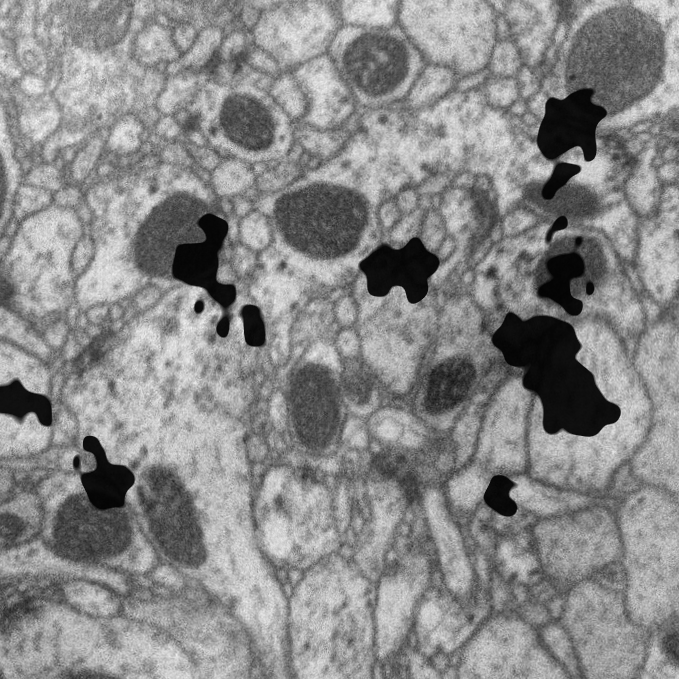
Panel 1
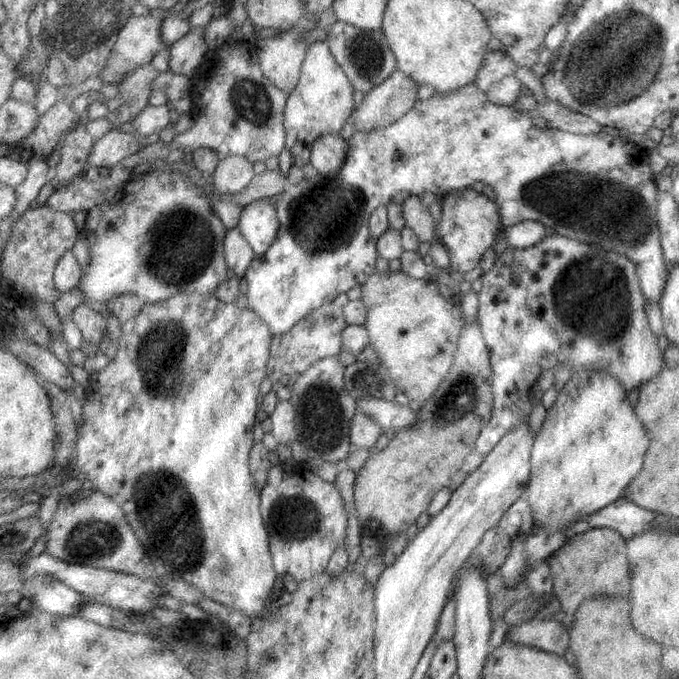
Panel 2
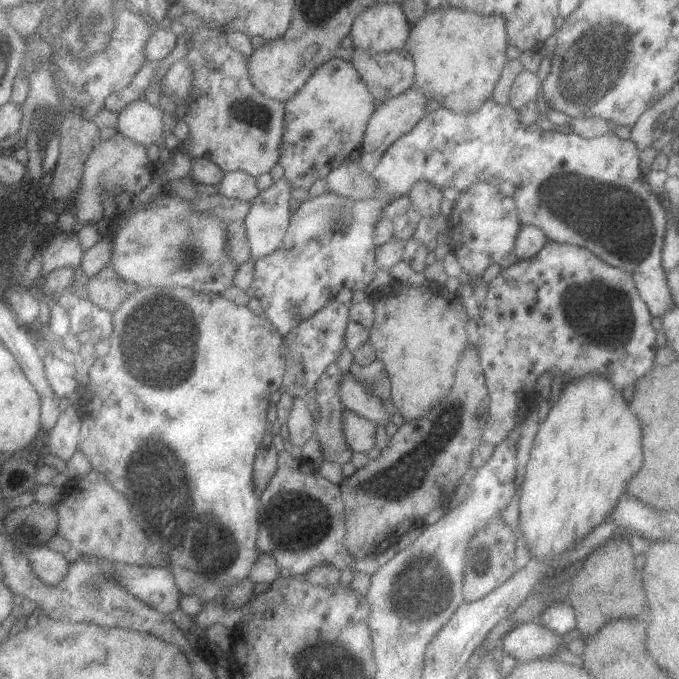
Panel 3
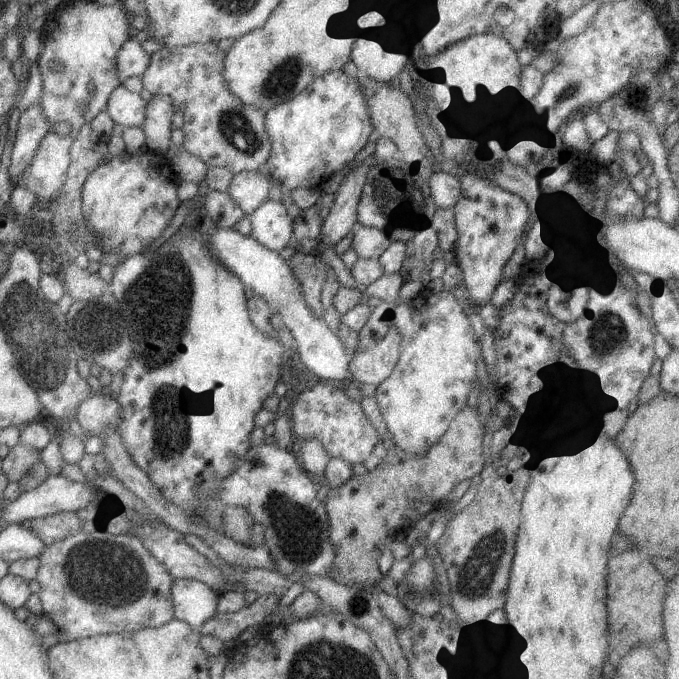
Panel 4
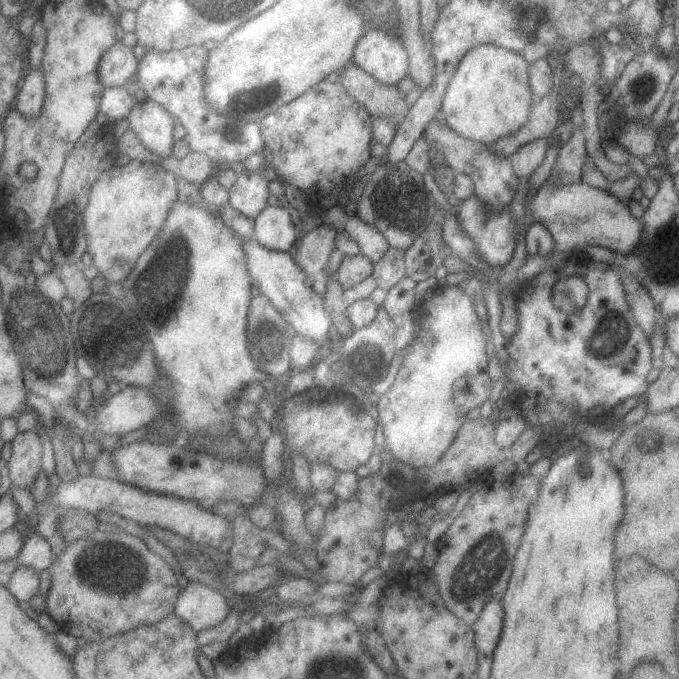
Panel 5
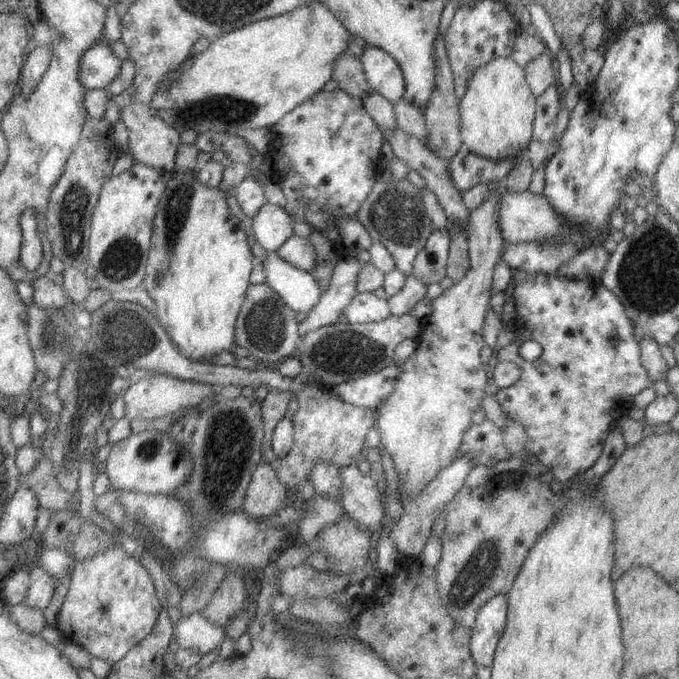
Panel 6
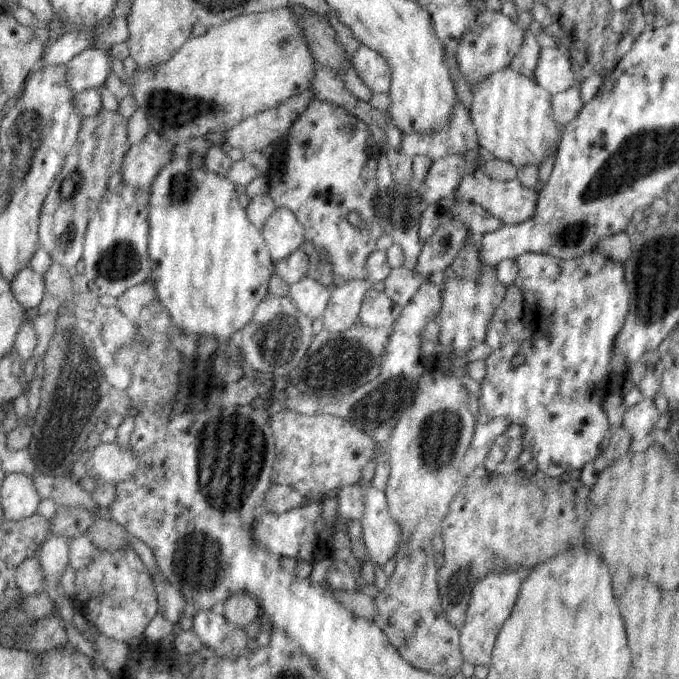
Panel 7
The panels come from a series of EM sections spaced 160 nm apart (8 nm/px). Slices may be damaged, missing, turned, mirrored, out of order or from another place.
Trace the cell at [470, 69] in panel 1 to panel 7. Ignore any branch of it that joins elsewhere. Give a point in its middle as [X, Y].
[513, 119]

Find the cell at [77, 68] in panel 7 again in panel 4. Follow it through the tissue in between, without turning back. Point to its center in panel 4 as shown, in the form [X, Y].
[132, 61]

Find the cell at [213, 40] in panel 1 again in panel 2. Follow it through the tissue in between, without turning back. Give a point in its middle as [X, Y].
[187, 54]

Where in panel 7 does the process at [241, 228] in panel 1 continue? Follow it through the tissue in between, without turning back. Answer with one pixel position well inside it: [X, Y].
[283, 234]

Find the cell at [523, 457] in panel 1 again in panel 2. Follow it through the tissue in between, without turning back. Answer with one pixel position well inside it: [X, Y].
[408, 599]

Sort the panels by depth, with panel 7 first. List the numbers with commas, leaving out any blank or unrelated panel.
7, 6, 5, 4, 3, 2, 1

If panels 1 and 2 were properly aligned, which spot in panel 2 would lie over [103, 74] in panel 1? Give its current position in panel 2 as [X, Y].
[94, 72]

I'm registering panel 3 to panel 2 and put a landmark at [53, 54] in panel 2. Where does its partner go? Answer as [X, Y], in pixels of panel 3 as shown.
[53, 52]

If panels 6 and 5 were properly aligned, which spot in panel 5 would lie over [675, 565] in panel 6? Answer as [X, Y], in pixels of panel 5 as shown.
[676, 564]

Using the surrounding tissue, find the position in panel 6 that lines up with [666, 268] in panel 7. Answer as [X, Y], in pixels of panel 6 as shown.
[657, 283]

